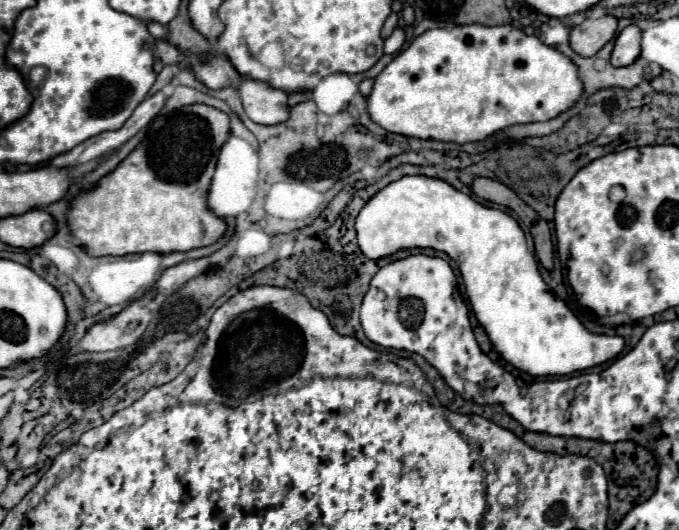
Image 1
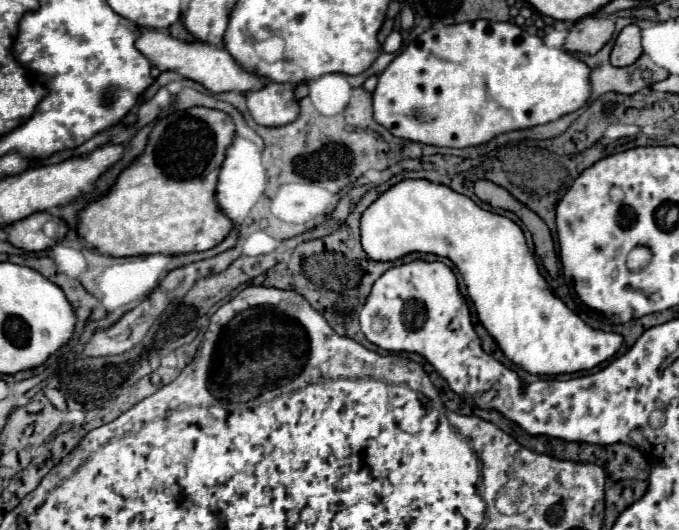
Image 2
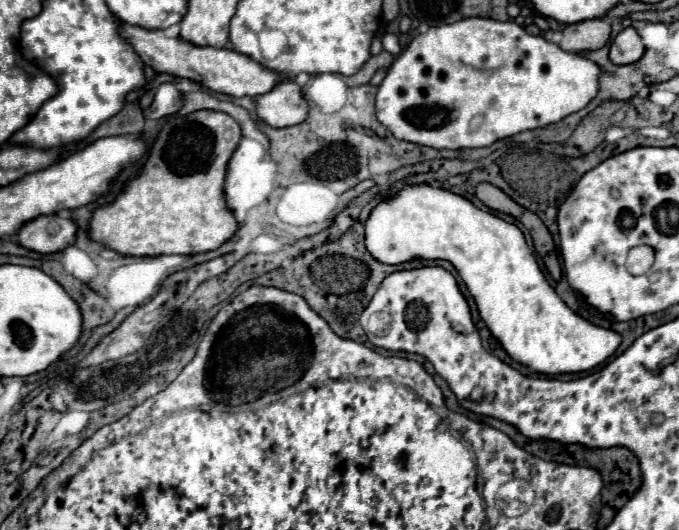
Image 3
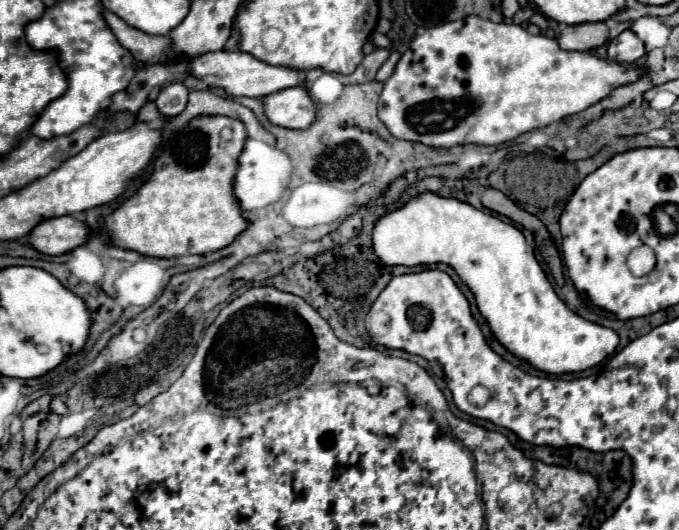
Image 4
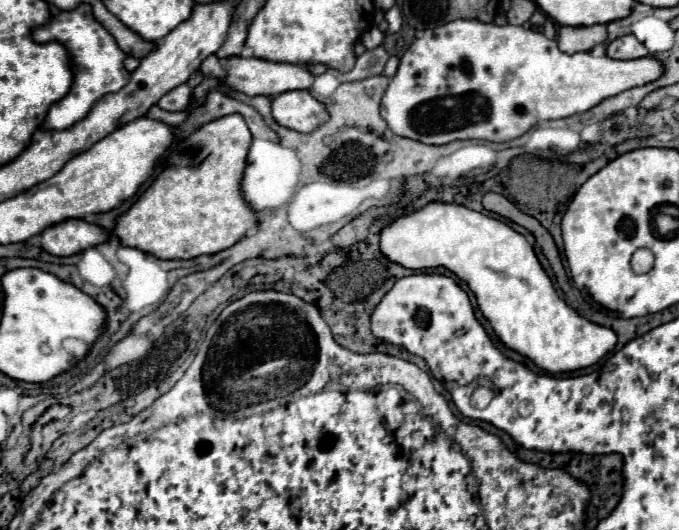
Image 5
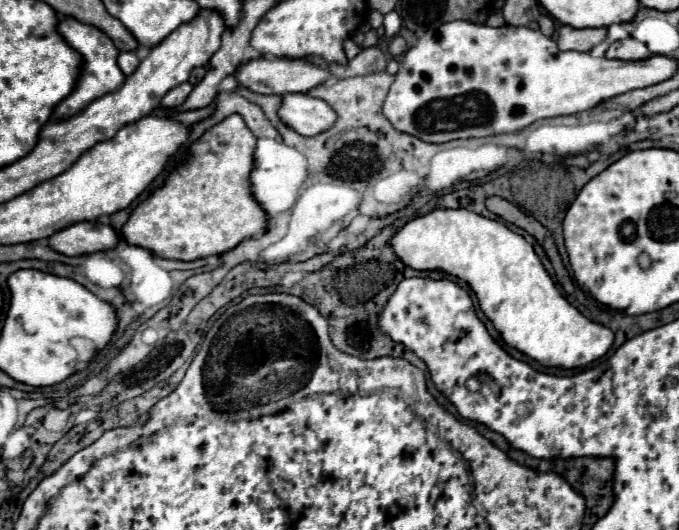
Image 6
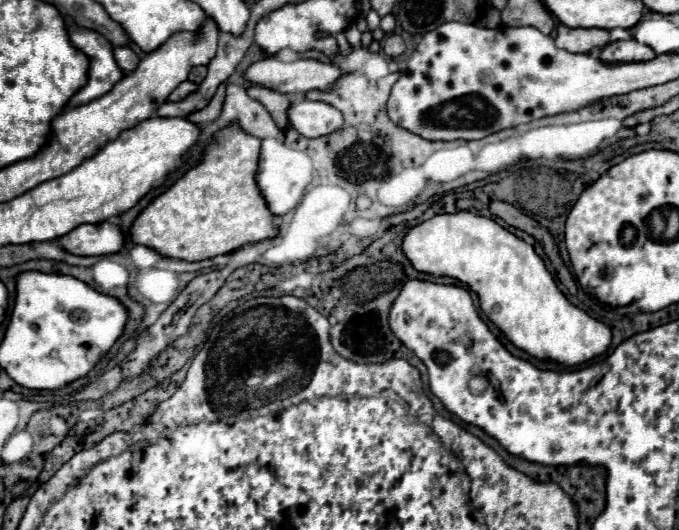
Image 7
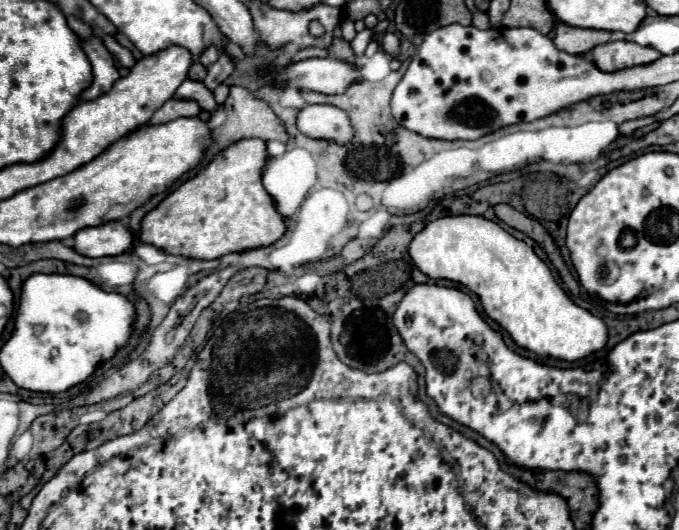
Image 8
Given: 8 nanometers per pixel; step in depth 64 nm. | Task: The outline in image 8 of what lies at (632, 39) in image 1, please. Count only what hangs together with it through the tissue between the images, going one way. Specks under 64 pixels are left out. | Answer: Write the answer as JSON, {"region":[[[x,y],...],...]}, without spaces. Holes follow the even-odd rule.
{"region":[[[628,40],[606,42],[586,54],[586,58],[592,60],[604,72],[622,70],[628,66],[644,66],[644,64],[658,60],[660,56],[662,54],[658,50],[654,50],[650,46],[640,46],[640,44],[628,42]]]}

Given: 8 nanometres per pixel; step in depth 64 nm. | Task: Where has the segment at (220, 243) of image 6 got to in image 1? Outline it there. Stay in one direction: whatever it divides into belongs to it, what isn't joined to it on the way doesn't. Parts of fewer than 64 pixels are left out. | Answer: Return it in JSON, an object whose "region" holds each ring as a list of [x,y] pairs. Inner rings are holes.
{"region":[[[190,104],[188,108],[180,108],[172,114],[156,116],[144,140],[100,182],[88,190],[80,192],[68,212],[68,228],[70,234],[80,240],[82,250],[90,256],[126,256],[126,254],[142,254],[142,252],[188,252],[200,246],[214,244],[222,238],[226,224],[222,218],[216,218],[208,204],[206,194],[216,168],[218,150],[230,134],[230,120],[224,112],[206,106],[206,104]]]}

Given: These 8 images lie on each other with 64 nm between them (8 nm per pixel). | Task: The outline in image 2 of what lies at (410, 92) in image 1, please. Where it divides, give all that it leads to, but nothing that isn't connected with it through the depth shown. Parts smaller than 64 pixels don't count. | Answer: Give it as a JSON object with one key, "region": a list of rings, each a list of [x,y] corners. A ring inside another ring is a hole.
{"region":[[[476,20],[476,22],[442,26],[442,28],[430,28],[424,34],[420,34],[414,42],[410,42],[408,48],[404,48],[404,52],[400,52],[390,62],[390,66],[378,76],[376,90],[372,92],[372,110],[374,110],[374,120],[378,124],[382,124],[384,128],[388,128],[394,136],[400,136],[400,138],[406,138],[406,140],[414,140],[414,142],[422,142],[422,144],[434,144],[434,146],[466,148],[466,146],[484,144],[484,142],[492,140],[498,134],[504,134],[504,132],[522,130],[522,128],[530,128],[530,126],[538,126],[538,124],[546,124],[546,122],[558,120],[560,116],[578,110],[590,98],[590,80],[588,80],[588,76],[590,76],[590,68],[584,62],[576,60],[572,54],[568,54],[562,48],[550,48],[550,46],[546,46],[542,42],[542,38],[526,34],[516,24]]]}

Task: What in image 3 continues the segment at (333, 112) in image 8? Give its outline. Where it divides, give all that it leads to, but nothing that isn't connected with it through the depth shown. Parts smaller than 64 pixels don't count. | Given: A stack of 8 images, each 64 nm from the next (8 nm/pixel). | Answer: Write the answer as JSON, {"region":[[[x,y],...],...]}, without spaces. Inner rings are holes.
{"region":[[[294,80],[276,84],[270,92],[252,98],[258,120],[272,128],[294,126],[306,120],[308,104],[302,96],[300,86]]]}

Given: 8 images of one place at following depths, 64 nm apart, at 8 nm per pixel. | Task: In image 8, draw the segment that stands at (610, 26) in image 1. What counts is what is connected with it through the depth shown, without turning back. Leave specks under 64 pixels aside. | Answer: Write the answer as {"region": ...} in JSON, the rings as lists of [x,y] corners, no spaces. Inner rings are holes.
{"region":[[[562,22],[556,26],[554,44],[558,50],[564,50],[568,54],[586,54],[606,42],[610,42],[610,34],[606,30],[584,30]]]}

